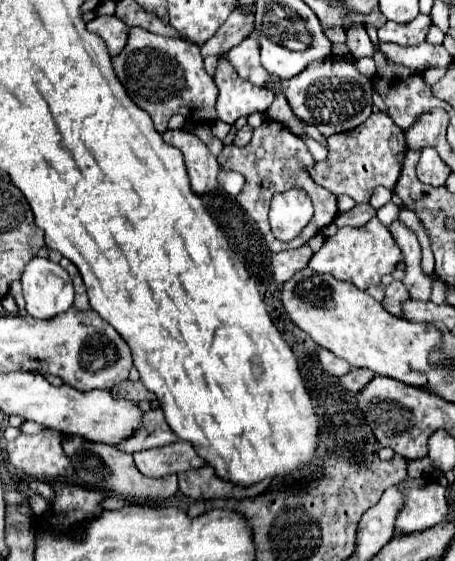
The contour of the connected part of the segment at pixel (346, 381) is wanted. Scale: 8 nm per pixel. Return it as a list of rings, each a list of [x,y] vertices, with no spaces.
[[[353,369],[347,377],[339,377],[339,383],[341,387],[353,391],[353,393],[359,393],[365,389],[365,385],[375,377],[375,373],[371,373],[369,369]]]

